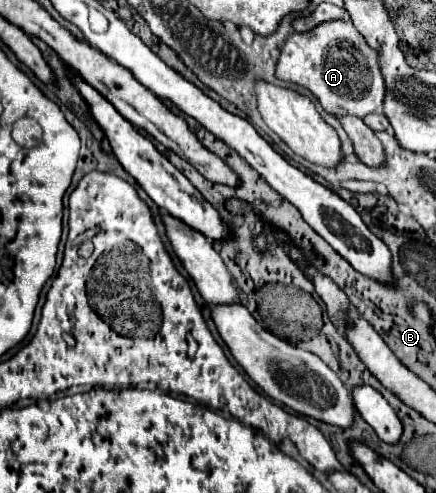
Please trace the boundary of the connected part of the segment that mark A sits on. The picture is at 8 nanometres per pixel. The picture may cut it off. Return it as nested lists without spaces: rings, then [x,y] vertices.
[[[351,20],[323,22],[309,32],[291,34],[281,48],[277,78],[307,88],[319,100],[323,110],[337,118],[365,118],[371,112],[383,110],[385,82],[377,64],[377,52],[369,48]]]

